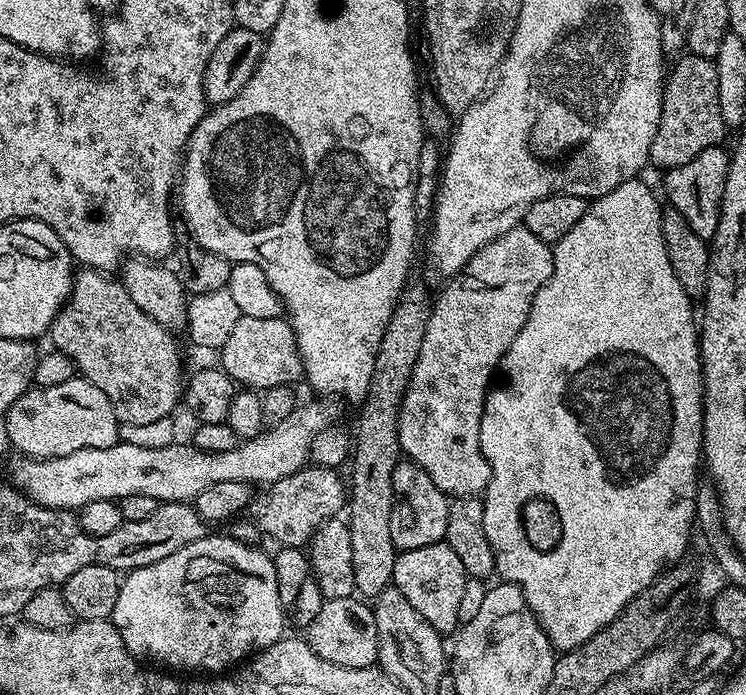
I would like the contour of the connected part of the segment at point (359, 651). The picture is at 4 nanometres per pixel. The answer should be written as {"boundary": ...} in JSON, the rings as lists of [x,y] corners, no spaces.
{"boundary":[[[355,595],[325,600],[314,622],[306,625],[308,645],[318,658],[326,658],[326,662],[334,662],[334,666],[351,668],[371,668],[379,661],[378,626],[372,608],[363,603],[367,604]]]}

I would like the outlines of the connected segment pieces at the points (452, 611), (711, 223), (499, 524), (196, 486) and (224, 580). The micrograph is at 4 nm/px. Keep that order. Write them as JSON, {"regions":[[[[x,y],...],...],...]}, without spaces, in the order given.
{"regions":[[[[443,542],[430,546],[418,546],[418,550],[406,550],[397,555],[394,562],[392,584],[406,597],[406,602],[434,626],[441,634],[455,633],[460,619],[458,605],[462,598],[462,590],[466,590],[466,582],[470,579],[464,572],[461,560],[450,546]]],[[[720,146],[707,148],[702,150],[702,154],[698,154],[698,158],[677,168],[669,168],[663,173],[664,192],[668,195],[667,203],[674,210],[678,210],[678,214],[682,214],[686,222],[690,222],[690,230],[694,230],[694,234],[698,234],[698,238],[706,242],[715,238],[722,214],[722,198],[728,181],[730,159],[729,153],[723,152],[724,150]]],[[[640,178],[627,180],[622,182],[622,186],[614,186],[614,190],[595,197],[589,203],[586,214],[582,214],[580,221],[570,230],[570,234],[566,234],[566,238],[562,238],[555,244],[550,278],[544,283],[542,290],[538,290],[538,294],[532,303],[530,314],[526,318],[522,330],[518,330],[518,338],[514,338],[510,350],[506,350],[504,359],[500,361],[498,379],[488,389],[488,397],[484,403],[484,413],[482,414],[480,449],[484,457],[487,458],[488,465],[492,471],[492,477],[488,483],[488,491],[483,493],[482,499],[484,501],[486,538],[490,538],[490,546],[494,550],[494,558],[496,559],[495,575],[501,581],[508,584],[516,584],[521,588],[521,592],[525,596],[525,600],[529,604],[530,610],[536,616],[536,620],[539,622],[542,630],[545,631],[553,647],[560,652],[569,652],[571,648],[582,646],[582,642],[594,638],[594,634],[598,634],[598,630],[602,630],[610,622],[614,622],[614,618],[618,618],[621,610],[635,596],[642,594],[642,590],[646,590],[646,586],[650,586],[665,568],[683,561],[685,559],[684,551],[688,548],[688,539],[691,538],[692,528],[694,532],[694,525],[696,524],[696,490],[701,483],[702,445],[704,443],[704,370],[700,358],[698,316],[697,313],[692,313],[693,297],[688,296],[686,290],[682,290],[682,282],[678,282],[678,274],[673,270],[670,262],[670,254],[668,253],[668,247],[664,241],[664,231],[662,230],[662,204],[656,201],[655,194],[642,181],[643,179]]],[[[331,403],[308,404],[298,406],[290,414],[290,418],[282,418],[282,422],[270,424],[254,438],[242,440],[236,447],[221,452],[204,452],[191,442],[174,442],[161,448],[146,446],[130,446],[118,442],[109,448],[87,448],[78,450],[69,456],[59,456],[49,460],[34,460],[31,458],[16,458],[12,464],[11,483],[15,484],[25,496],[29,496],[36,504],[47,508],[66,508],[79,510],[86,502],[99,500],[120,501],[130,494],[150,494],[158,502],[192,502],[202,490],[215,486],[217,482],[244,481],[253,486],[267,486],[299,472],[309,463],[311,443],[322,429],[333,423]]],[[[209,534],[203,536],[198,542],[190,542],[190,546],[182,546],[182,550],[174,550],[174,554],[169,554],[167,558],[162,558],[162,562],[154,562],[150,566],[131,569],[120,581],[118,602],[114,602],[114,610],[110,617],[112,625],[118,630],[118,634],[122,634],[122,642],[126,646],[126,650],[144,662],[157,660],[160,664],[169,664],[172,667],[169,669],[172,670],[180,670],[176,668],[205,668],[208,671],[205,673],[216,674],[221,670],[231,669],[241,662],[247,661],[253,654],[262,652],[264,649],[277,644],[286,632],[286,629],[284,629],[286,606],[278,598],[276,561],[271,555],[267,556],[262,549],[263,547],[260,546],[238,542],[226,534],[220,534],[220,536]]]]}

